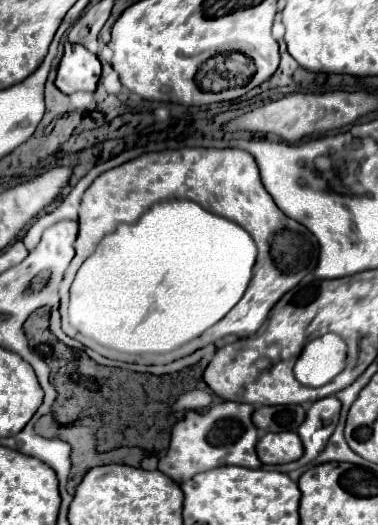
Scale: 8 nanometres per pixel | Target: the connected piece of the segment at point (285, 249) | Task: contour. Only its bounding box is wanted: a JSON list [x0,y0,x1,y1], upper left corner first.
[60,148,318,364]

